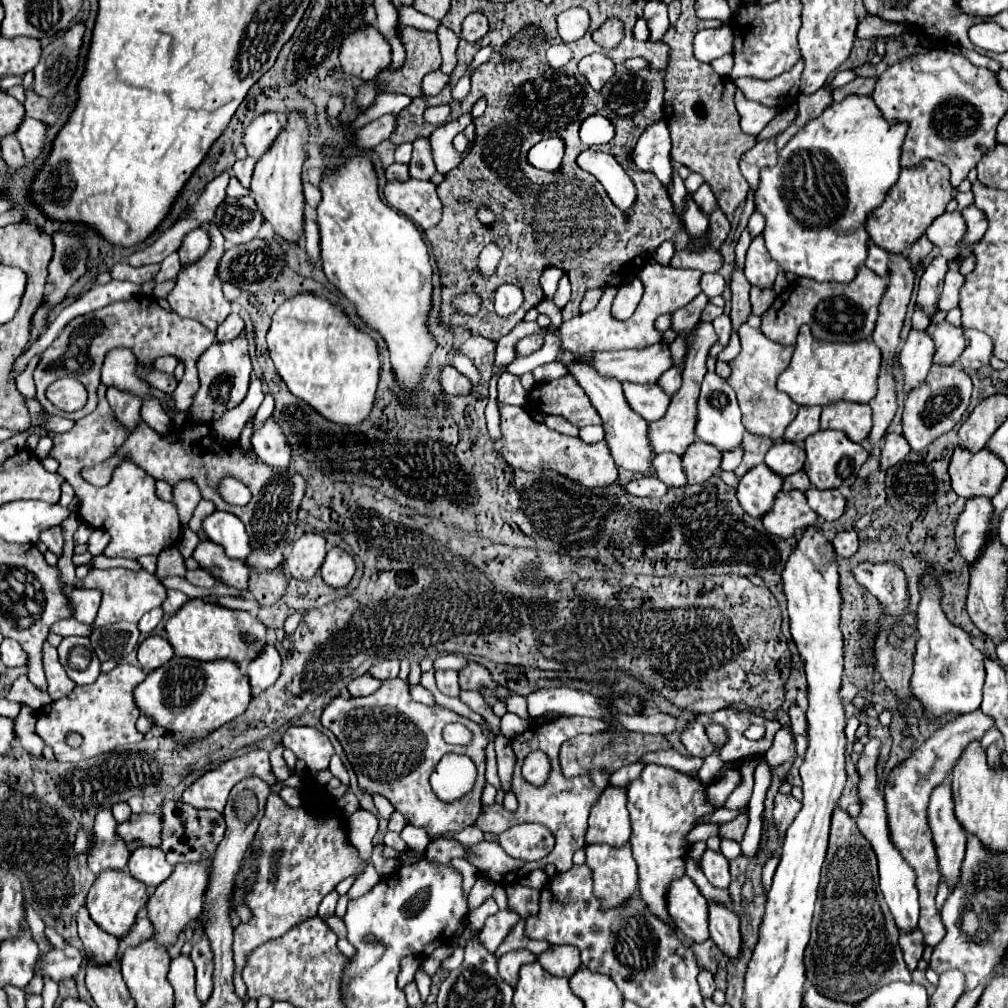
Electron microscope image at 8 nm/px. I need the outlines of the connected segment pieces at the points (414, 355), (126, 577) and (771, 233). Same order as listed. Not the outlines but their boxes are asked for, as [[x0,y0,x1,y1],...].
[[318,156,436,396],[76,568,166,628],[756,94,908,282]]

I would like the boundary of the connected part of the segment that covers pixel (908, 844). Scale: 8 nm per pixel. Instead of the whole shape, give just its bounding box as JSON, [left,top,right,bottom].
[884,710,994,946]

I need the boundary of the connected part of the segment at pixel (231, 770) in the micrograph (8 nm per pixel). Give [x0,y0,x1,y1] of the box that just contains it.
[180,750,276,812]

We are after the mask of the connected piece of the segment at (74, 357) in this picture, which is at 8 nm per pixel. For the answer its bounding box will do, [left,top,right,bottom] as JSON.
[32,298,214,420]

